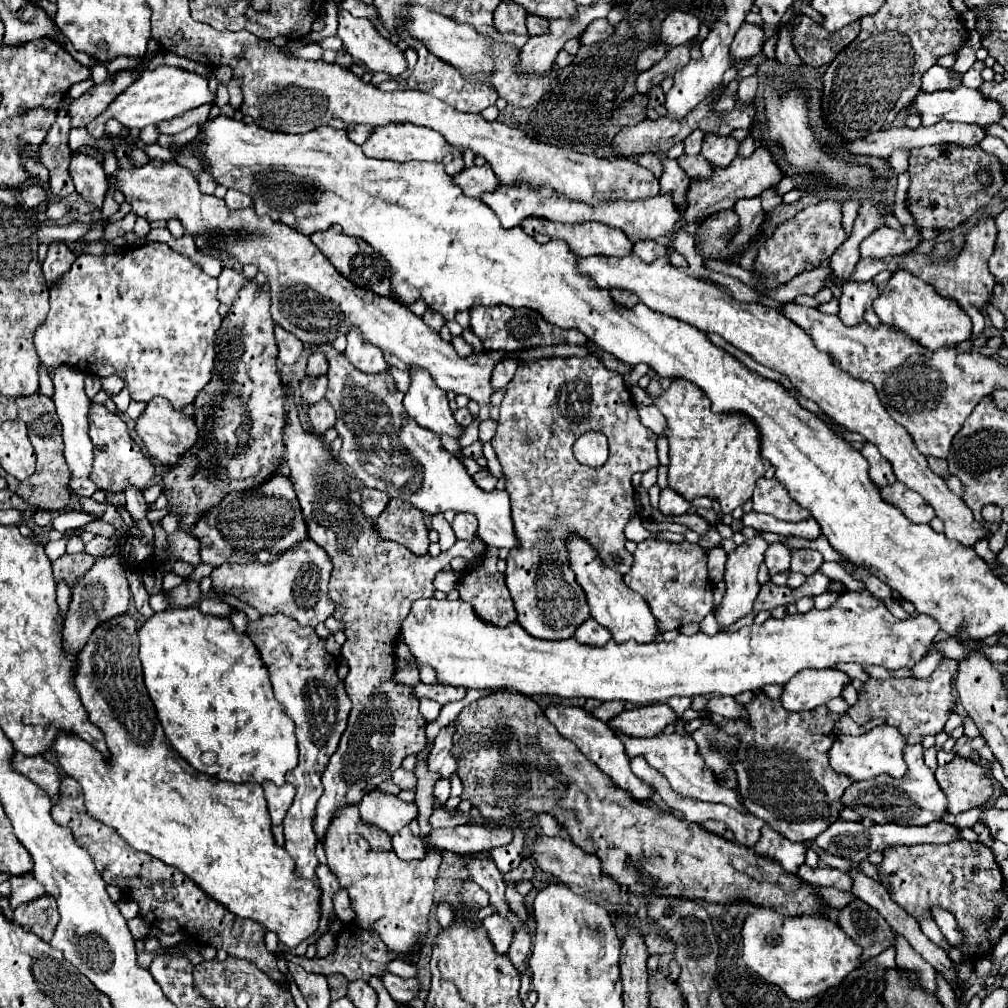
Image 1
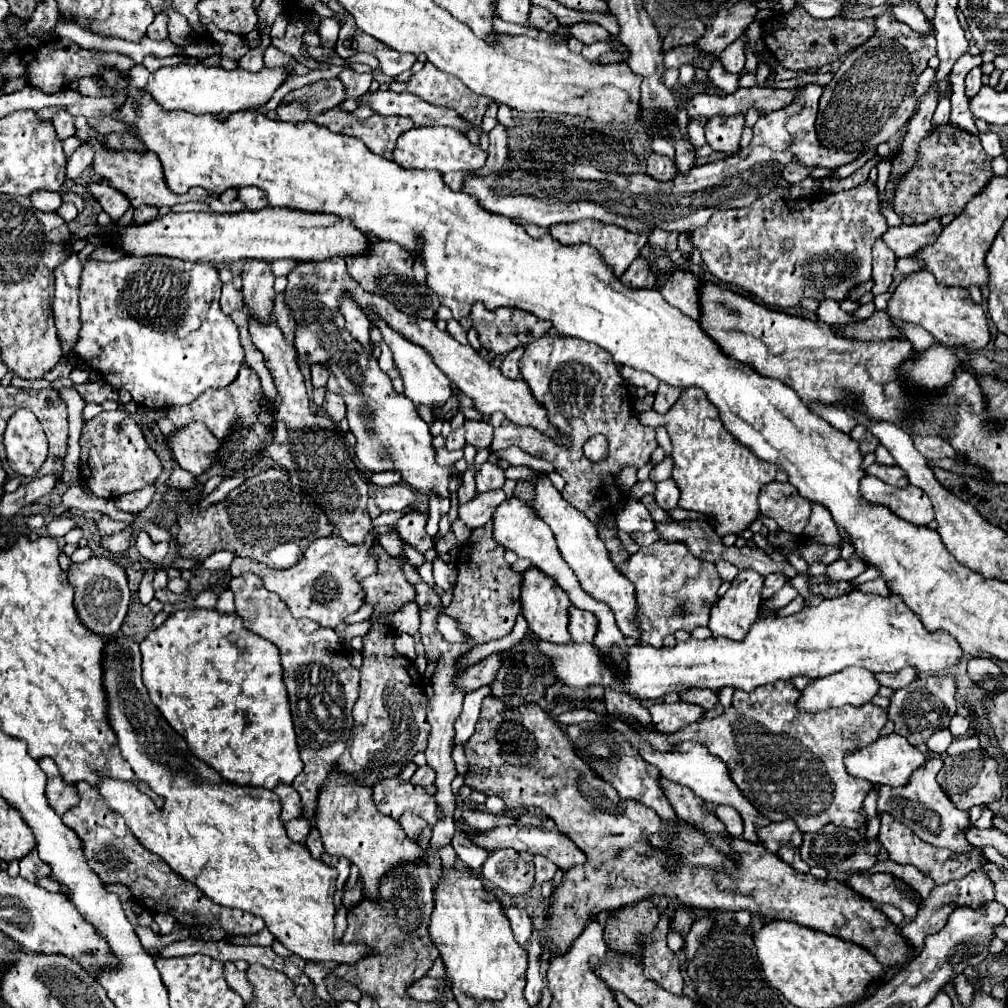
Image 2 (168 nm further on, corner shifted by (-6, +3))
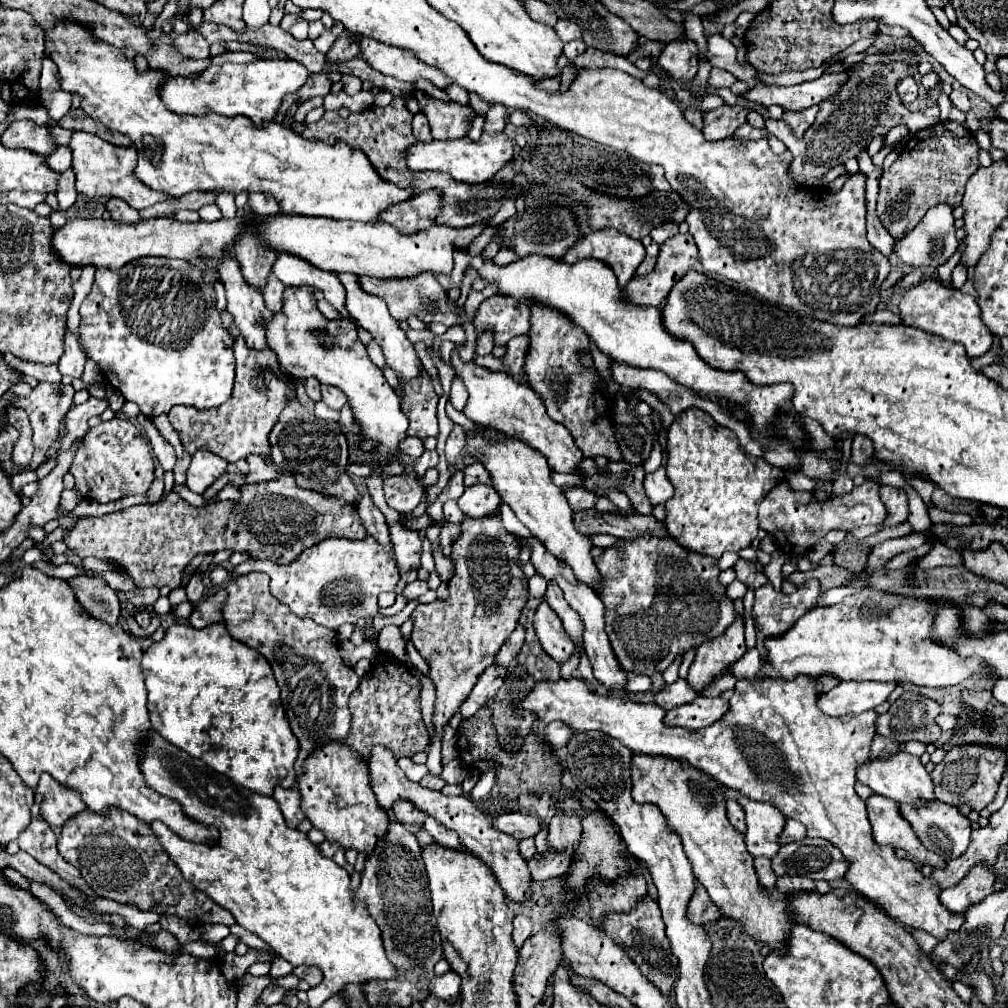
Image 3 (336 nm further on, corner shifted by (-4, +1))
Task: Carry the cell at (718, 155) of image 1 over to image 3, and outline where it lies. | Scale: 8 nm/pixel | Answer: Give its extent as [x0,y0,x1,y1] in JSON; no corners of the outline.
[703,106,747,140]

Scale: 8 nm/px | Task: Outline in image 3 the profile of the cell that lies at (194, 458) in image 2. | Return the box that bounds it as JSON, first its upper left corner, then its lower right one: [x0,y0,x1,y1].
[187,448,227,494]

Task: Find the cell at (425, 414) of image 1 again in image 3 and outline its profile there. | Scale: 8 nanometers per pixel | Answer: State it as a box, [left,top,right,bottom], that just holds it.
[339,274,423,382]

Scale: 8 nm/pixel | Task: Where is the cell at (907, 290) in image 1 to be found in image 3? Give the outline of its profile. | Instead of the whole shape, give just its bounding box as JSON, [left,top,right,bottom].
[899,278,993,358]

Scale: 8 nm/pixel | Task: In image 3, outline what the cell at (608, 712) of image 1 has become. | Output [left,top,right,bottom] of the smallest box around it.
[543,720,573,750]

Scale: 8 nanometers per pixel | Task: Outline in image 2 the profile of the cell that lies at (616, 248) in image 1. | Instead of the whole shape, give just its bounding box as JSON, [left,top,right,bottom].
[549,220,647,276]

